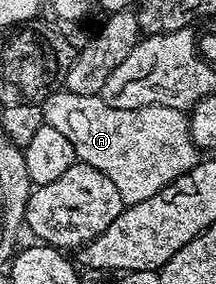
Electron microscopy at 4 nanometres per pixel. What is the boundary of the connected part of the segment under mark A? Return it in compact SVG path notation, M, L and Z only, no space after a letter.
M58 90L40 103L47 126L55 126L75 146L78 161L95 166L111 178L119 190L122 205L143 202L151 194L159 194L175 178L191 170L199 159L199 149L193 141L189 116L171 106L143 106L119 110L107 106L100 95L84 96L68 90Z

